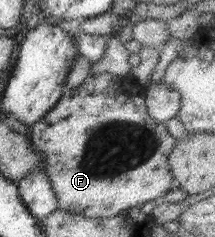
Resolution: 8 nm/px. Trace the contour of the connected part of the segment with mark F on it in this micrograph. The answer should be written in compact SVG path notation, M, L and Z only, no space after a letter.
M95 73L94 75L89 75L82 84L73 87L68 94L61 97L56 102L56 105L39 122L35 122L35 125L31 125L29 128L32 147L44 154L44 162L46 162L45 171L56 194L58 208L61 210L81 215L85 218L111 218L117 216L122 210L129 209L130 207L141 208L146 202L151 202L155 198L164 196L176 184L174 176L170 171L168 156L175 148L178 140L168 132L165 123L155 122L153 118L150 118L148 110L137 106L135 98L125 88L119 86L121 80L123 80L123 77L114 75L113 73Z

